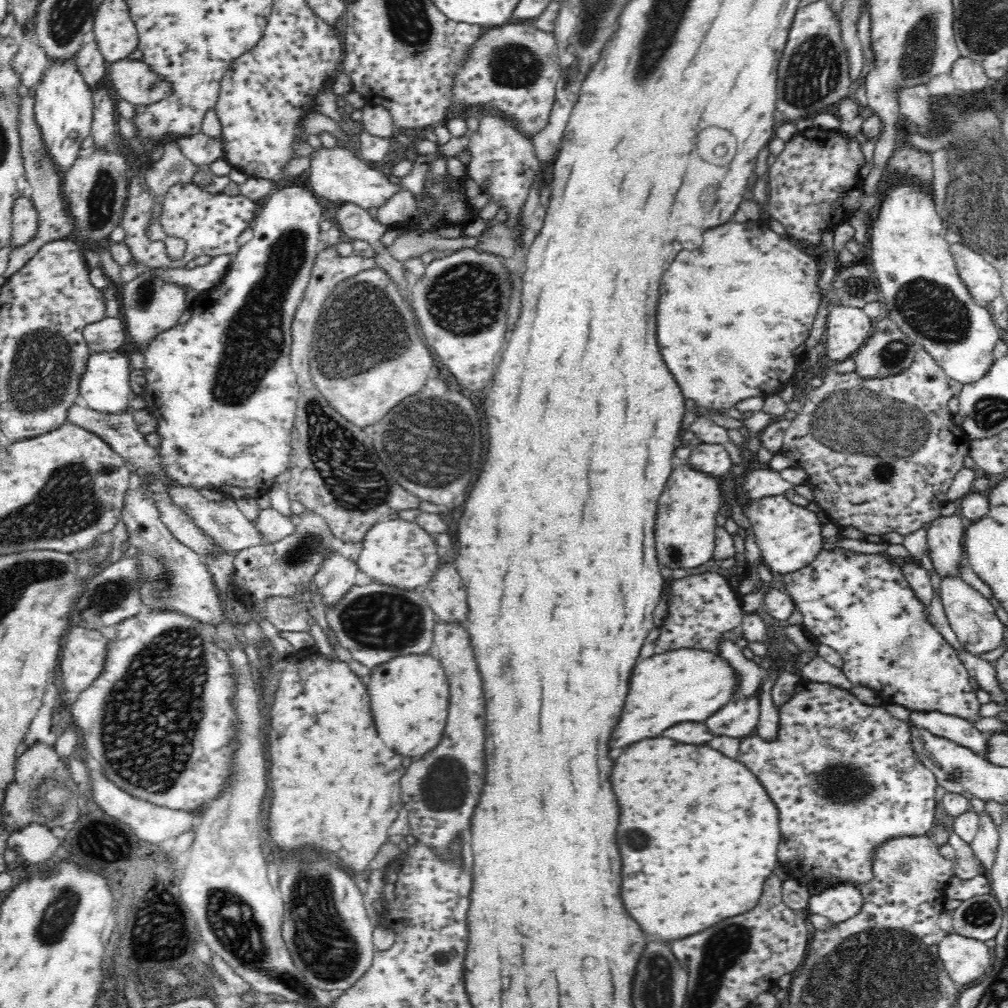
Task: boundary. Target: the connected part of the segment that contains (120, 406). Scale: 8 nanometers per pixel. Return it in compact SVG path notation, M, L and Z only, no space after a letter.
M117 351L92 352L89 356L86 372L80 380L80 394L88 407L98 412L123 413L128 410L130 396L129 358Z

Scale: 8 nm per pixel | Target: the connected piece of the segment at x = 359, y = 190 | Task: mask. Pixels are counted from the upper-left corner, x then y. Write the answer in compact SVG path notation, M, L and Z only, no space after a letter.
M308 148L310 156L310 166L305 171L305 178L318 196L326 196L330 200L355 204L362 210L370 208L382 208L392 196L398 192L406 190L402 186L397 186L391 182L386 174L382 174L379 169L374 169L371 164L362 159L358 153L352 153L348 148Z

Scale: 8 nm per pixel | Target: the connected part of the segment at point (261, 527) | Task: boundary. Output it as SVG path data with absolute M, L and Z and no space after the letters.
M272 507L261 509L258 516L252 520L252 525L256 533L261 536L261 542L264 542L264 545L275 544L281 538L294 532L288 517L282 516Z

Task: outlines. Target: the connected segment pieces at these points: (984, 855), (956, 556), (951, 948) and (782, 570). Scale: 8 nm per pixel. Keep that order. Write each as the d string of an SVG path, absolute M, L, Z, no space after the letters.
M982 810L978 816L978 828L971 840L971 849L974 858L981 864L984 874L989 874L991 864L994 862L995 850L998 846L999 832L994 817L990 811Z
M956 514L938 516L928 525L927 545L936 574L956 576L958 564L967 564L961 544L964 520Z
M953 932L937 944L937 951L947 975L958 988L978 980L992 966L992 956L986 943Z
M784 495L750 500L746 503L744 514L752 525L751 530L762 560L772 573L788 574L800 570L816 560L823 550L826 540L822 537L823 524L817 514L790 502Z

